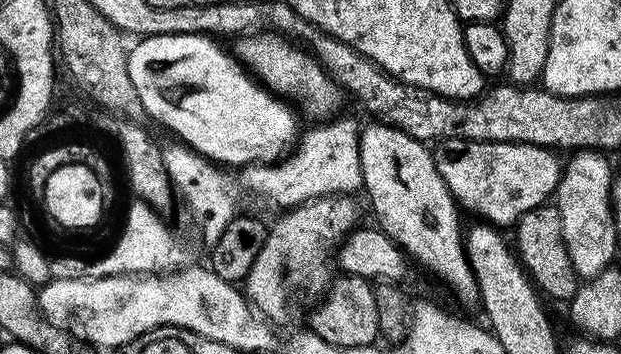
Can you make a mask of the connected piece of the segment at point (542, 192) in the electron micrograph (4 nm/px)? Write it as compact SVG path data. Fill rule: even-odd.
M449 138L432 148L435 169L458 206L499 228L514 226L523 213L542 206L556 192L563 159L556 150L529 143L498 143Z

